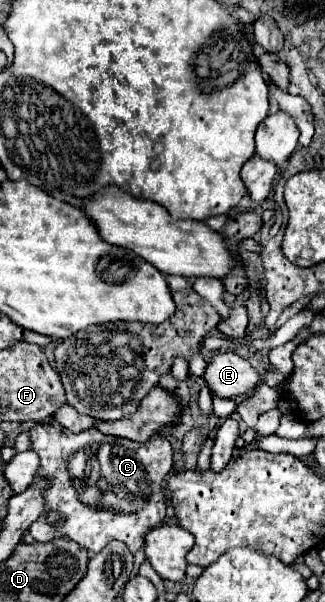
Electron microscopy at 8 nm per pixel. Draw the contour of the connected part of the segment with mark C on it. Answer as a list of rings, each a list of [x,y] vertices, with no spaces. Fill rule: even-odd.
[[[51,422],[47,426],[35,426],[31,430],[31,448],[39,454],[41,466],[37,470],[39,476],[47,476],[53,480],[53,486],[45,492],[45,512],[47,510],[59,510],[61,516],[65,518],[65,524],[61,528],[55,528],[55,524],[45,522],[45,514],[35,520],[29,526],[29,534],[37,542],[49,542],[57,536],[69,536],[75,540],[81,548],[97,554],[109,540],[121,540],[129,546],[131,552],[137,552],[143,542],[145,534],[151,532],[161,520],[165,518],[165,494],[163,494],[163,478],[169,474],[173,468],[173,448],[167,436],[163,434],[153,434],[147,442],[133,442],[127,438],[117,438],[117,436],[107,436],[93,430],[73,434],[67,428],[61,428],[57,422]],[[79,454],[79,472],[73,468],[73,458]]]

